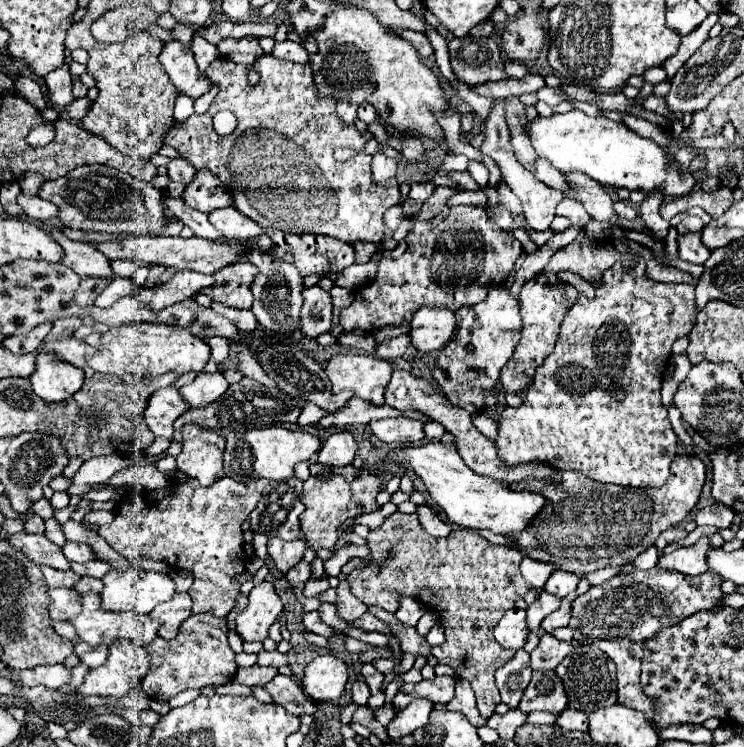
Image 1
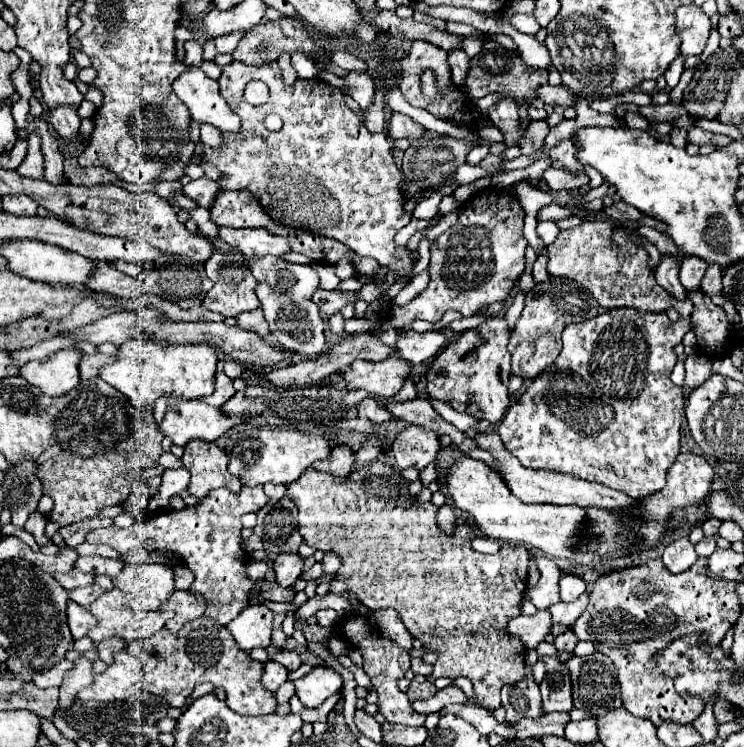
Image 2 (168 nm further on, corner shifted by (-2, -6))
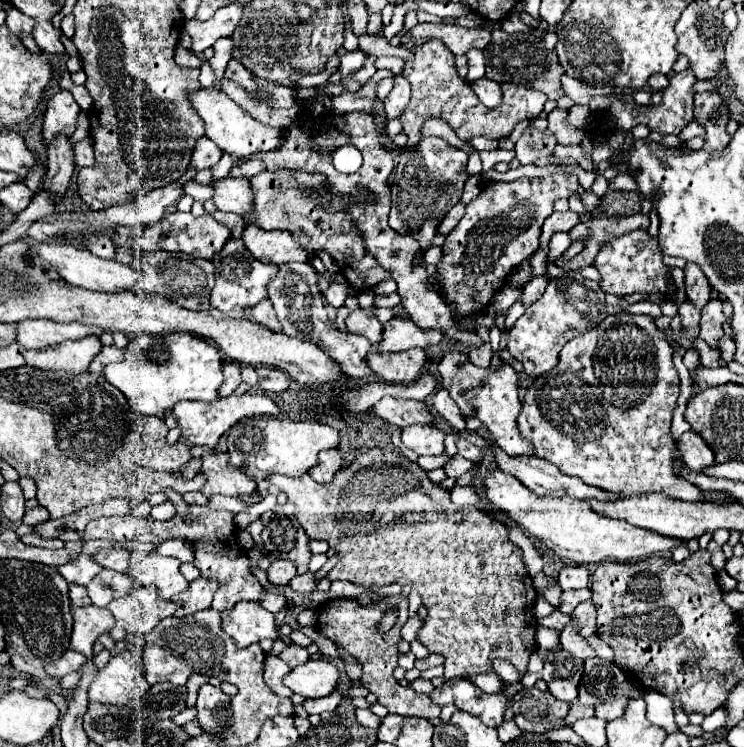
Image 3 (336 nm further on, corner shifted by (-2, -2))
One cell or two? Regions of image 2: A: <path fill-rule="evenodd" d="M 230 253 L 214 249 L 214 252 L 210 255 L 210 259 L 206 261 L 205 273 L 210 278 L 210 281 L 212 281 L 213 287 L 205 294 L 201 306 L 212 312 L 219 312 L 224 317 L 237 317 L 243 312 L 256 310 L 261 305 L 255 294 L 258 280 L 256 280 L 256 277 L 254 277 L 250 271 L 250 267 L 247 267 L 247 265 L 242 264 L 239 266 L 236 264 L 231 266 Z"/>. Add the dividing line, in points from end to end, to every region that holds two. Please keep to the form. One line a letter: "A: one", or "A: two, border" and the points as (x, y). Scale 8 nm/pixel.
A: one

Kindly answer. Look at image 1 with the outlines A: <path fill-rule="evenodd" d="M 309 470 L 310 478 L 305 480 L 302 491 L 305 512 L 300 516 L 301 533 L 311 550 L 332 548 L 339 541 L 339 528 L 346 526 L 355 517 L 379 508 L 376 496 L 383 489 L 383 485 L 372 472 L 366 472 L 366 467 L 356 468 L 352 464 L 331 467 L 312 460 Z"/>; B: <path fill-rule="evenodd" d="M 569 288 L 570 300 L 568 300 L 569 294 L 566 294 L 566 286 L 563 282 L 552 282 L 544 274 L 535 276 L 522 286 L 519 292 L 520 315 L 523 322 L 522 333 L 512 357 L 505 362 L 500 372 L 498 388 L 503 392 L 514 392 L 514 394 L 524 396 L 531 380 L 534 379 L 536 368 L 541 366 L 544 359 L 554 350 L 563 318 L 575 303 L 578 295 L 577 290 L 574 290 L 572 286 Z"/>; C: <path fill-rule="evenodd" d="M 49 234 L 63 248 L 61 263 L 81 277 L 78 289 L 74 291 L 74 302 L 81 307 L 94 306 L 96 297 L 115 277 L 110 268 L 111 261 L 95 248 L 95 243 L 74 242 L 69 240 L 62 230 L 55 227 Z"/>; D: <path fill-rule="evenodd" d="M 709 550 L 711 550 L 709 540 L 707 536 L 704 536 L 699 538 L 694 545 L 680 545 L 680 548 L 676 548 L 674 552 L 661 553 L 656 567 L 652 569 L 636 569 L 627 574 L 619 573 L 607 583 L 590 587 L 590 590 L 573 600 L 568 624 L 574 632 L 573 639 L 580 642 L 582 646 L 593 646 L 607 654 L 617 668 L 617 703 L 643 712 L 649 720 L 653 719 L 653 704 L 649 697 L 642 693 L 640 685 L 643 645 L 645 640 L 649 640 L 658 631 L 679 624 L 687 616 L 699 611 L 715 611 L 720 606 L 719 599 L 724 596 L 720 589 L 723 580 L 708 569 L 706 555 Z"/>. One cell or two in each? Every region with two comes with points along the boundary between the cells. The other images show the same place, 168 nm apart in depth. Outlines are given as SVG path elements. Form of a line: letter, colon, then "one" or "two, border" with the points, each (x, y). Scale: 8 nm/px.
A: one
B: one
C: two, border (81, 278), (84, 276), (107, 276), (110, 279)
D: two, border (656, 567), (678, 571), (687, 575), (708, 571)

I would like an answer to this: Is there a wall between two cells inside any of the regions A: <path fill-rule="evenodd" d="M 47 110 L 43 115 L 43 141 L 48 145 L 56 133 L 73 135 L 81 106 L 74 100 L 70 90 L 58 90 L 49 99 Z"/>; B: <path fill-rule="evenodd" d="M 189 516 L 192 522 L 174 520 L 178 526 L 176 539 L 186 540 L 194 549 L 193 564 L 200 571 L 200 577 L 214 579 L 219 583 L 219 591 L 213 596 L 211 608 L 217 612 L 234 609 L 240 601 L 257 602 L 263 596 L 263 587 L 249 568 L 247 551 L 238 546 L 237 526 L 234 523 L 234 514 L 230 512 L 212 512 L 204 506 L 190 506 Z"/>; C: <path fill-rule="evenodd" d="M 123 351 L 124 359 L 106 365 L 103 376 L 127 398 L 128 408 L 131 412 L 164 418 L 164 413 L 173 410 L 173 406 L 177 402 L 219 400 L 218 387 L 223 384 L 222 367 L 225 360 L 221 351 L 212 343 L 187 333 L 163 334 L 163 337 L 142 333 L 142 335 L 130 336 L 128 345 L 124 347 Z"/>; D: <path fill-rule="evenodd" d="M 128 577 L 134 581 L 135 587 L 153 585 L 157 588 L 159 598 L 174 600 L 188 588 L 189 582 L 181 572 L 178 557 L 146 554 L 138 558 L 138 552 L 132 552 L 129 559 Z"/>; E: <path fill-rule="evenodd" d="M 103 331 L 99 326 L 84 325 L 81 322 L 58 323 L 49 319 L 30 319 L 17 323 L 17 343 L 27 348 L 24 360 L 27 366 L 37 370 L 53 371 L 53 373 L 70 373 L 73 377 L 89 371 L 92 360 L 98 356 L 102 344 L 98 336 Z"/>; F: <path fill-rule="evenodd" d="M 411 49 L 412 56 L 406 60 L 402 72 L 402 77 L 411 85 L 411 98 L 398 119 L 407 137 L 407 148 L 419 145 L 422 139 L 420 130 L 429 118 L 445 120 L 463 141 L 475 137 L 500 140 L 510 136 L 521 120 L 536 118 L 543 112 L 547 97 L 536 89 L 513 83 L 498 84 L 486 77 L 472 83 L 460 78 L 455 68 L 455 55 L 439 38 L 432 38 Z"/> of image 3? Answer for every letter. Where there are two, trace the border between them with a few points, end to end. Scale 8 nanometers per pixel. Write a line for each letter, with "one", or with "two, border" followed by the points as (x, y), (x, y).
A: one
B: one
C: one
D: one
E: two, border (97, 337), (87, 336), (78, 340), (65, 339), (47, 347), (27, 350)
F: two, border (469, 83), (475, 95), (489, 108), (501, 104), (502, 89), (500, 84)

